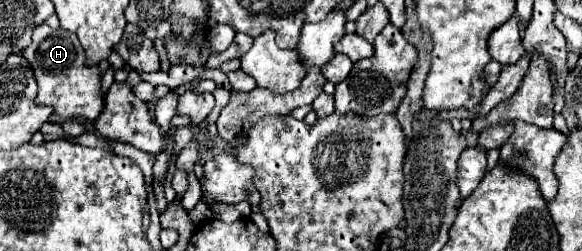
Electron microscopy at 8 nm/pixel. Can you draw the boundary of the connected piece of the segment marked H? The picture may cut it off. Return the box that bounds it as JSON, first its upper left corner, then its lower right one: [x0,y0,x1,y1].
[22,24,104,120]

